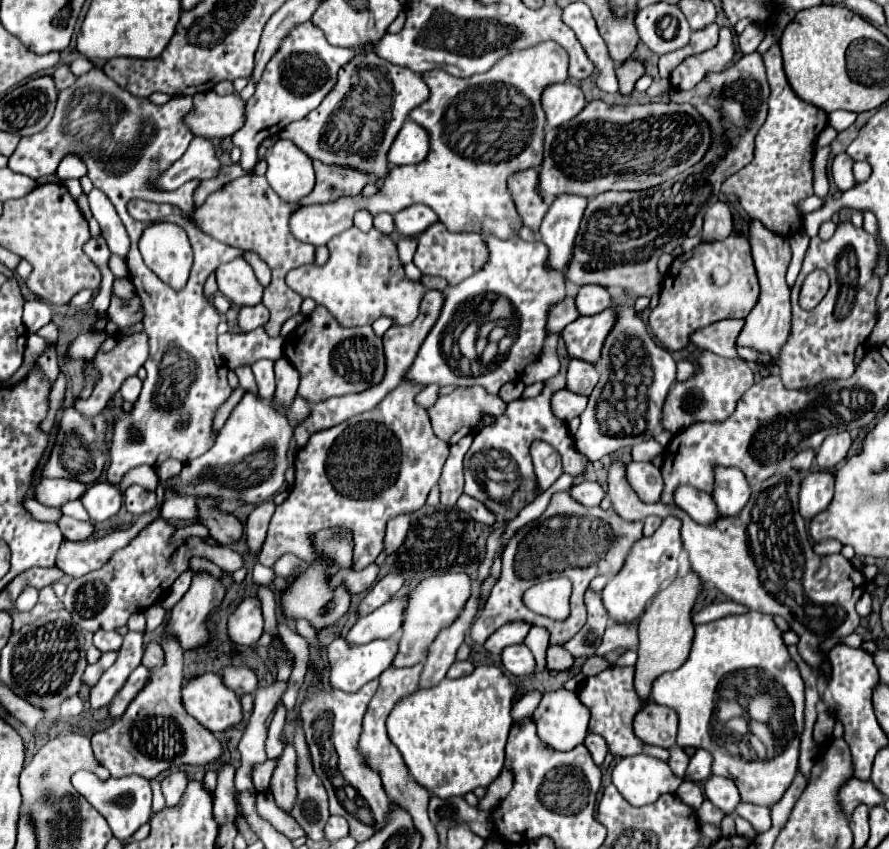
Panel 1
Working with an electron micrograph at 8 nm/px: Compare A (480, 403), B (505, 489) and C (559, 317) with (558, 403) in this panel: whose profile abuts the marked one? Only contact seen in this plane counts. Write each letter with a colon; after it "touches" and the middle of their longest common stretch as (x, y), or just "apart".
A: apart
B: touches (552, 409)
C: apart

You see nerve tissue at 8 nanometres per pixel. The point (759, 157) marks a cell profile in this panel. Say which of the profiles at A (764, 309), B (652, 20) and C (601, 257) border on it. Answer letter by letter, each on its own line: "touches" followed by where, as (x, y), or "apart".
A: touches (768, 228)
B: apart
C: touches (757, 130)

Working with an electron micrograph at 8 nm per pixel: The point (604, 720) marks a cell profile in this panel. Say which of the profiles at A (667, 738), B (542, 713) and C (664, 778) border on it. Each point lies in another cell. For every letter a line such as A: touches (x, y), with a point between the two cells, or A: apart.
A: touches (632, 725)
B: touches (586, 708)
C: touches (630, 755)

